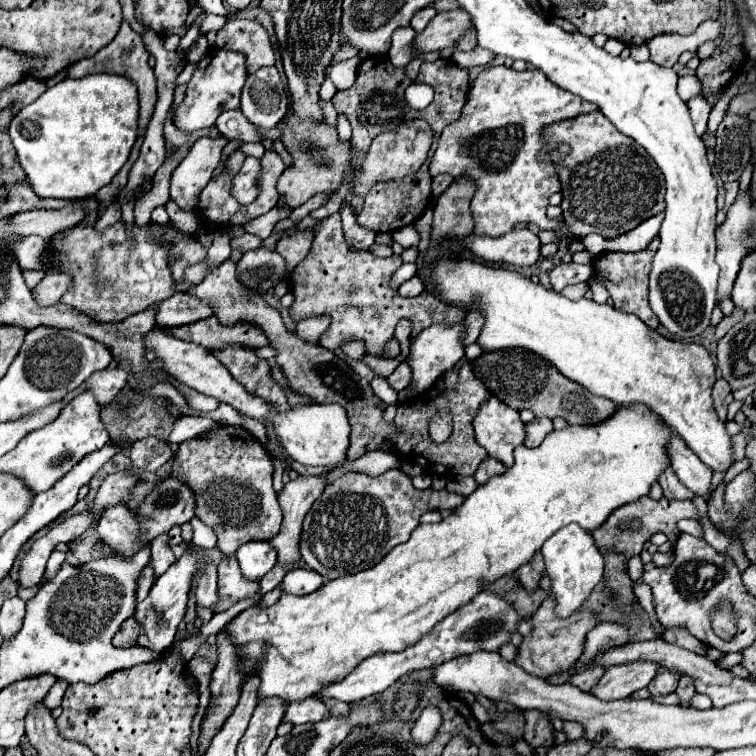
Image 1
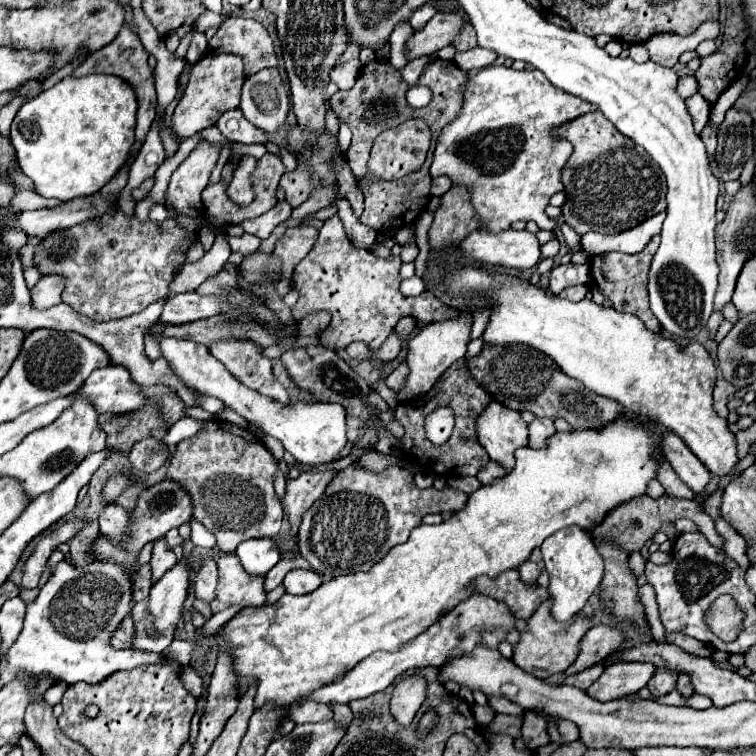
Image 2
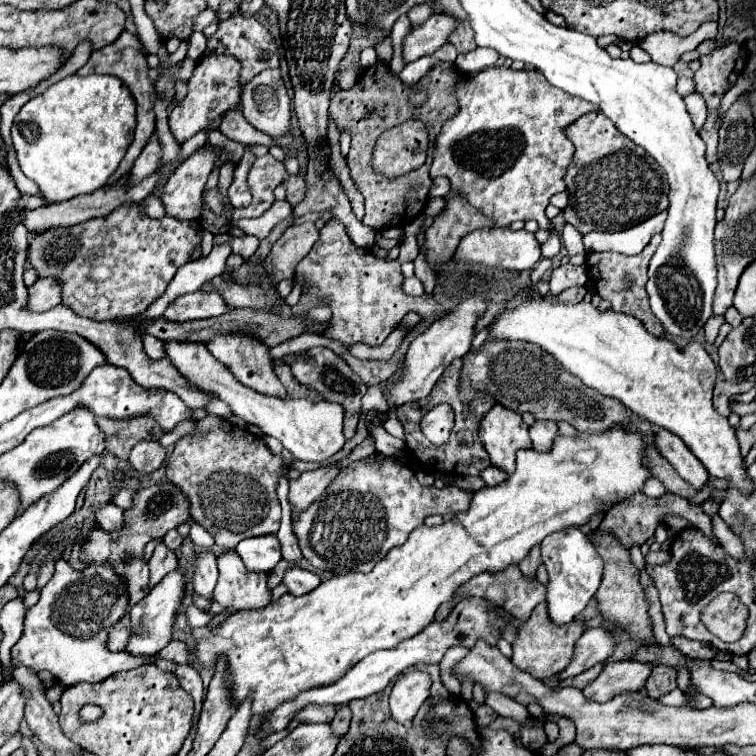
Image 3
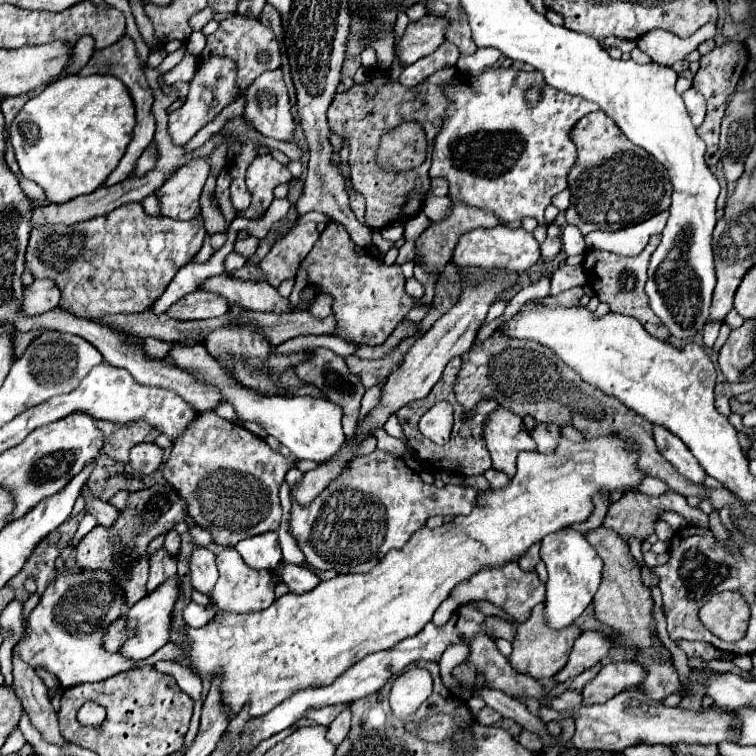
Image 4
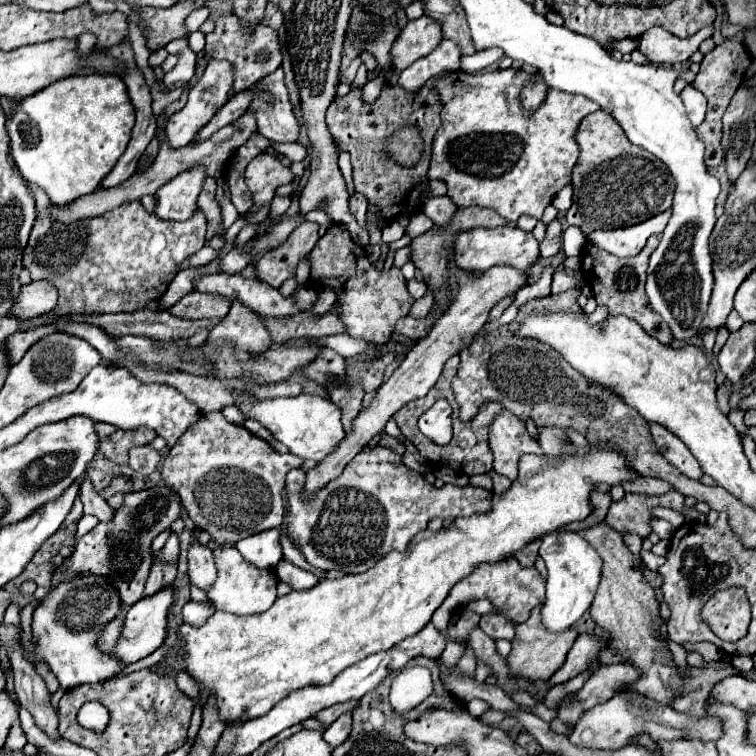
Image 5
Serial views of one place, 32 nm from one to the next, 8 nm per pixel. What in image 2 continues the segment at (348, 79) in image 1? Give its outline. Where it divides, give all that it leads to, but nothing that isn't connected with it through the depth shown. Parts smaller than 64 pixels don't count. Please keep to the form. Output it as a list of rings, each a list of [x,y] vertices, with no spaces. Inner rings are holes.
[[[350,60],[350,62],[334,68],[334,72],[332,72],[332,82],[338,84],[340,90],[348,90],[348,88],[354,86],[360,68],[362,68],[360,60]]]

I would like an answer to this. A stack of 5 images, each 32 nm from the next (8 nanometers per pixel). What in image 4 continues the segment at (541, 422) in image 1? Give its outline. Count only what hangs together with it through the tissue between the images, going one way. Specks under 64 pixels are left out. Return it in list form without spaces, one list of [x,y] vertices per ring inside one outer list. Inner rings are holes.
[[[538,424],[536,430],[532,432],[532,438],[538,444],[538,450],[542,454],[552,454],[558,446],[558,438],[560,438],[560,428],[558,426],[548,426],[548,424]]]

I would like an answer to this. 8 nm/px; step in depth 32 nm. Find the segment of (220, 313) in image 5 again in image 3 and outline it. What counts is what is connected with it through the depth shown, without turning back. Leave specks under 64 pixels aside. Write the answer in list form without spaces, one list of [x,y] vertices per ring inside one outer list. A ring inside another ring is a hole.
[[[192,292],[180,296],[176,302],[172,302],[164,318],[166,320],[176,320],[176,322],[188,322],[188,320],[198,320],[198,318],[214,318],[220,316],[228,310],[224,298],[218,292]]]

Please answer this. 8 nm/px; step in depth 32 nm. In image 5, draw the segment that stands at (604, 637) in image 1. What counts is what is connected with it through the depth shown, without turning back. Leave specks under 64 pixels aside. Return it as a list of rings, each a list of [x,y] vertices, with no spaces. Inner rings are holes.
[[[584,634],[578,636],[566,656],[566,662],[558,668],[556,674],[550,676],[548,684],[556,686],[556,684],[562,684],[562,682],[578,676],[580,672],[584,672],[588,668],[588,662],[600,656],[600,646],[602,644],[592,636],[584,636]]]

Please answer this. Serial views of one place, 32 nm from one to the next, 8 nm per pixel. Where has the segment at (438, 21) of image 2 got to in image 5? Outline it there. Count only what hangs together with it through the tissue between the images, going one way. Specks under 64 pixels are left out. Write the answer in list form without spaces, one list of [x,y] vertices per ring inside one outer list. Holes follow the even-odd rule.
[[[420,16],[416,20],[408,20],[402,28],[400,36],[394,40],[390,56],[392,56],[392,72],[402,72],[408,68],[416,58],[426,56],[436,44],[442,40],[440,24],[436,24],[428,16]]]

